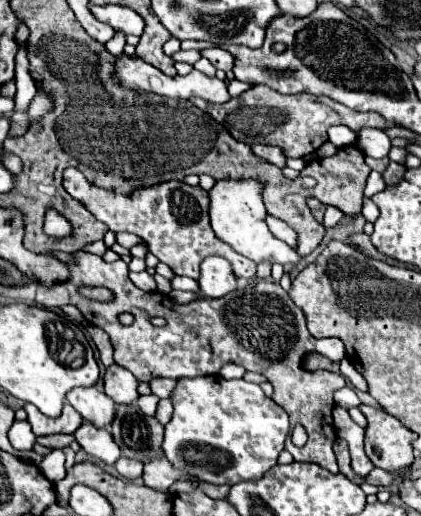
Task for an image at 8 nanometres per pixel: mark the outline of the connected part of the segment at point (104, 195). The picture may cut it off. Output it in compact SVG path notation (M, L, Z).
M76 168L64 170L62 180L64 190L70 192L80 204L86 204L86 210L92 212L100 222L104 222L112 232L132 232L144 238L150 246L150 252L170 266L178 276L190 276L198 280L200 264L208 256L224 256L230 260L238 278L250 280L256 274L256 262L236 254L228 244L216 238L208 220L208 192L200 186L188 186L182 180L170 180L154 184L150 188L140 188L130 194L116 194L106 188L98 188L88 182L86 176Z

